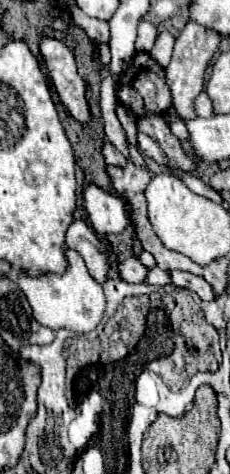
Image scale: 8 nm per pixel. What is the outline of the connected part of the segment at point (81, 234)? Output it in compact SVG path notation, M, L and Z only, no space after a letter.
M84 219L72 221L72 225L68 227L66 247L80 253L90 275L96 281L100 281L100 283L106 281L106 277L108 277L108 253L106 253L102 241L96 237L94 229Z

